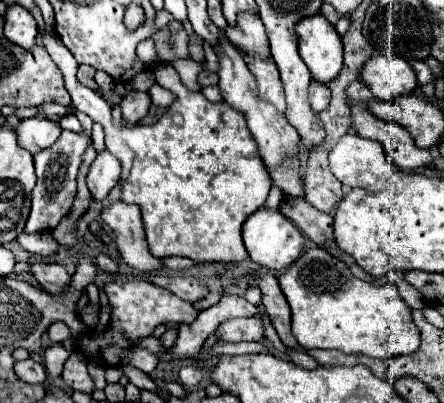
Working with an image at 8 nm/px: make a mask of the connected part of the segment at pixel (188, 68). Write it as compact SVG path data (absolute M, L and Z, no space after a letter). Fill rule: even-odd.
M177 60L175 64L173 64L173 68L177 70L177 74L181 76L181 82L189 88L189 90L193 90L193 92L201 92L201 86L199 86L199 82L197 82L197 74L201 72L201 66L197 64L197 62L193 62L193 60Z

